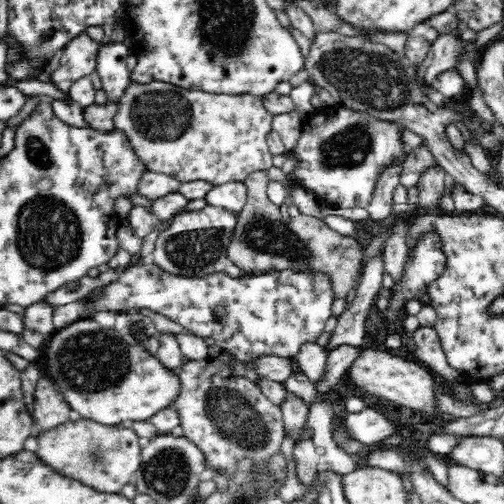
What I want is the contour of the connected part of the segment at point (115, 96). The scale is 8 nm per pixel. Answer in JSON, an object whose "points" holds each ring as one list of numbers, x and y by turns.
{"points":[[124,43,102,44,98,54,96,71,102,79,102,90,106,92,106,103,119,103,131,84,131,73,127,70,127,58,130,49]]}

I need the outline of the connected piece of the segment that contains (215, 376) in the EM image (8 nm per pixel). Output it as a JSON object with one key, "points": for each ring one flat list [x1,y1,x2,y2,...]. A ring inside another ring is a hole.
{"points":[[219,357,188,361,177,371,178,396,172,406,187,436,206,457,208,475,221,471,232,476,238,458,251,458,255,464,276,454,285,436,281,408,262,394,256,383,231,372]]}

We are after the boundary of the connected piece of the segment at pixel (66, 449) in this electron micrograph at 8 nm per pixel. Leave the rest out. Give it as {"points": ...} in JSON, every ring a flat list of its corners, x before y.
{"points":[[85,418,77,421,69,420,56,429,47,430,37,438,37,451,35,452,48,466,65,474,74,480,80,481,90,488,102,492,118,492,125,484,133,481,134,474,141,466,141,449,144,441,136,434,129,424,108,426]]}

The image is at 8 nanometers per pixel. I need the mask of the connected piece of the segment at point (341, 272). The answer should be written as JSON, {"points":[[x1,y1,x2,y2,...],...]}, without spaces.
{"points":[[258,171,249,174,244,184,246,186,246,203,242,210,236,213,236,226,232,230,230,242,227,246,227,257,242,270,244,275,259,275,275,270,321,270,331,276,333,290,336,298,346,298,348,292,354,288,358,272,362,267,363,251,354,235,346,236,336,232,328,225,327,220,315,216,298,215,284,218,280,213,280,207,273,204,268,196,269,177,267,171]]}

